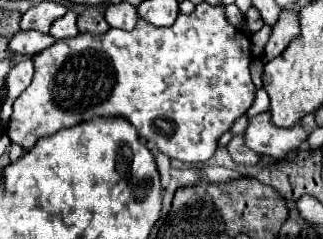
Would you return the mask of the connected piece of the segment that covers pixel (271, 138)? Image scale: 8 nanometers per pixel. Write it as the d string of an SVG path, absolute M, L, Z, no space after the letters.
M261 113L249 121L245 131L245 145L259 155L269 155L275 159L285 159L299 151L307 141L307 131L301 121L295 127L275 127L271 123L271 113Z

